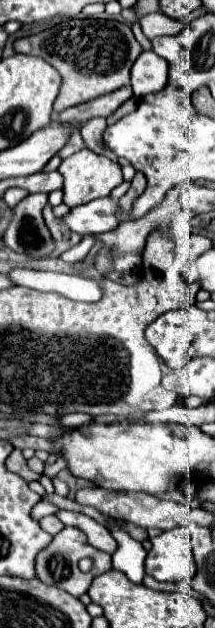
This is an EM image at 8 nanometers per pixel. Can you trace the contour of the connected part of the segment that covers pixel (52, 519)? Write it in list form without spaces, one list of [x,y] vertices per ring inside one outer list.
[[[47,516],[47,518],[41,518],[39,522],[41,522],[41,528],[49,534],[57,534],[63,528],[63,524],[57,520],[57,516]]]

